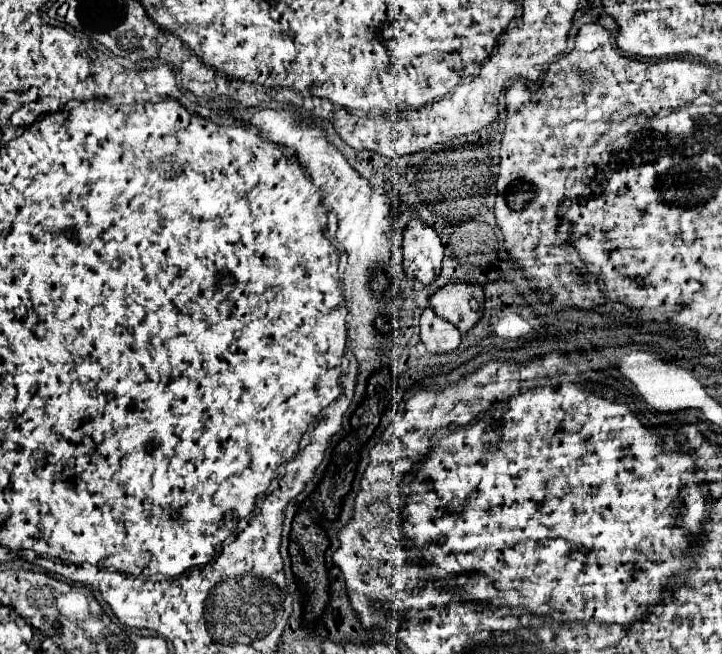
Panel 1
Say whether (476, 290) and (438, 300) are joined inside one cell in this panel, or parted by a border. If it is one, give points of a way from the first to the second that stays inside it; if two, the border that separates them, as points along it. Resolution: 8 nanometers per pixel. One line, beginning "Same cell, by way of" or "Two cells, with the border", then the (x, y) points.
Same cell, by way of (457, 295)

